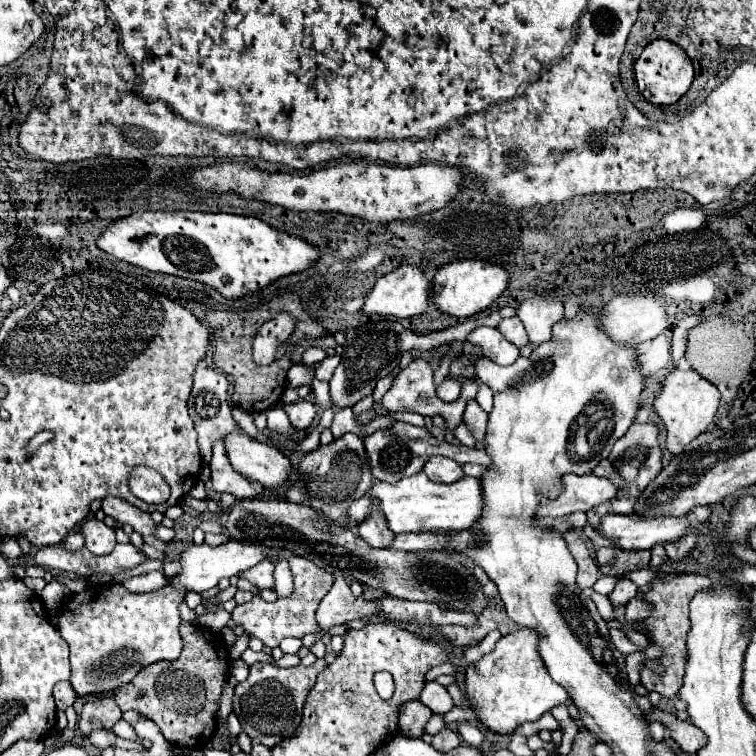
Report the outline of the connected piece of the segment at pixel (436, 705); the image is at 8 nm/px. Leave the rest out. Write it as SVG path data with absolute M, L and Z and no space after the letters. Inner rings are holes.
M428 682L424 686L424 692L420 694L420 702L426 704L432 712L440 712L440 714L446 714L454 708L454 702L448 690L438 682Z

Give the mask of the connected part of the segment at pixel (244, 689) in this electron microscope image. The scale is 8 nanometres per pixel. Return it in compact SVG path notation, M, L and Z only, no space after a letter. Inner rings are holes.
M316 660L312 666L292 666L292 668L280 668L270 662L258 662L250 666L250 676L236 686L234 692L234 714L238 716L242 730L250 736L254 744L264 744L272 748L280 740L292 736L300 724L302 706L312 690L316 676L324 670L326 662Z

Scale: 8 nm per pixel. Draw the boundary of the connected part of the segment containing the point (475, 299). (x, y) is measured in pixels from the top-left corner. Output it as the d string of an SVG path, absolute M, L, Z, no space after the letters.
M454 260L442 266L434 276L434 304L456 318L474 316L486 310L506 288L510 274L500 264L484 264L484 260Z

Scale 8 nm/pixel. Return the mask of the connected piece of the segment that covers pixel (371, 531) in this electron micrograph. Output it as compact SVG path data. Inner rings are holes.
M374 512L372 516L368 516L358 526L358 534L362 540L372 544L374 548L388 548L388 540L392 540L392 536L394 536L390 532L388 524L384 522L384 514L380 514L380 512Z

